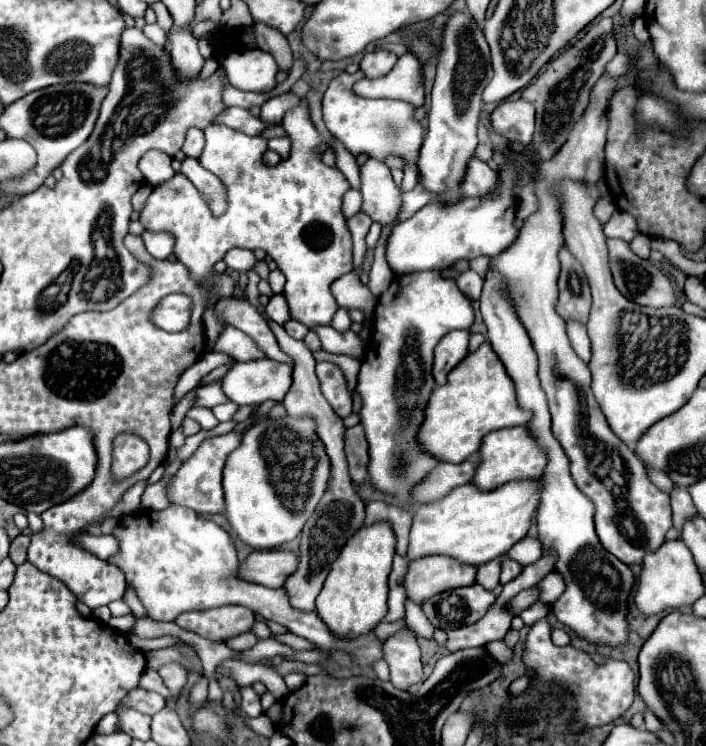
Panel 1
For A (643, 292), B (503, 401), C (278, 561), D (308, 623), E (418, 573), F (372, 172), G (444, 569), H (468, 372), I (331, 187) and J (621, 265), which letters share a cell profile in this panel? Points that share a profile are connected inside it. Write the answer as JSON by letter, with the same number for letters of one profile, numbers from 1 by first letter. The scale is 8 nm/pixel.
{"A":1,"B":2,"C":3,"D":4,"E":5,"F":6,"G":5,"H":2,"I":7,"J":1}

